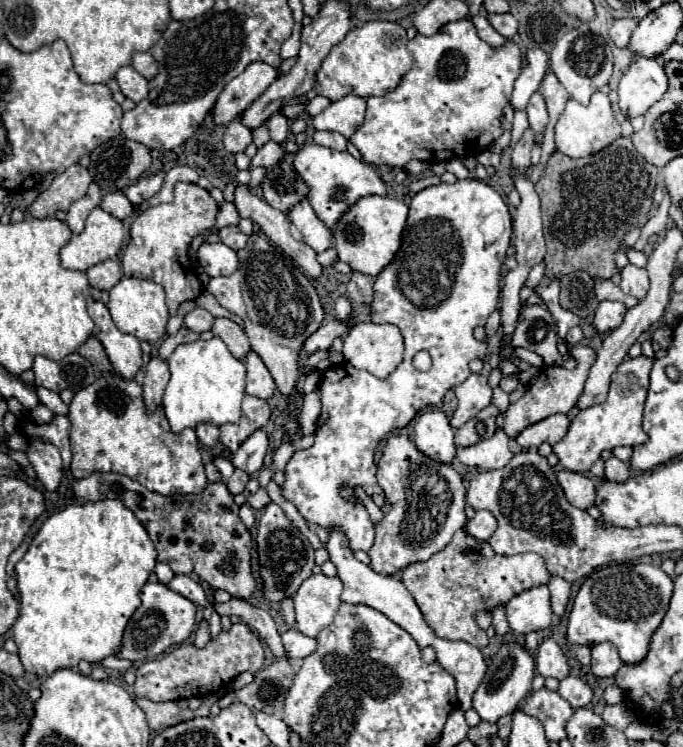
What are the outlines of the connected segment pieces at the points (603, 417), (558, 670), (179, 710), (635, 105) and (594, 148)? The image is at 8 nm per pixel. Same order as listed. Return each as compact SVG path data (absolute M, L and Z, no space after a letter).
M641 355L637 359L625 359L617 367L617 371L611 377L611 389L607 399L597 407L579 411L579 415L571 423L567 437L553 445L553 453L559 457L561 467L569 471L585 473L591 469L591 465L601 457L605 449L615 449L619 445L641 445L647 441L647 435L641 429L641 419L643 419L643 405L649 387L651 365L653 359Z
M545 639L539 645L537 655L535 655L535 669L543 677L555 677L559 681L569 675L567 657L563 655L561 647L551 639Z
M207 695L201 703L199 709L191 711L187 707L179 707L175 701L167 701L167 703L155 703L149 699L135 699L135 703L145 711L147 715L147 723L153 731L163 731L167 727L173 727L181 721L189 721L195 717L207 717L209 715L209 707L217 701L217 695Z
M637 59L619 81L619 107L629 119L645 115L667 91L667 75L657 59Z
M597 91L591 97L589 105L581 105L581 103L569 99L567 107L565 107L565 113L555 123L555 145L557 145L557 151L561 151L563 155L569 155L569 157L593 155L593 153L601 151L603 147L611 145L619 137L621 137L621 127L619 127L619 123L613 117L609 97L605 93L601 93L601 91Z

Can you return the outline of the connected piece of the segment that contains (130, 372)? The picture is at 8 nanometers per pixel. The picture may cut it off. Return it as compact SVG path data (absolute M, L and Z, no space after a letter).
M93 301L89 305L89 315L95 321L95 337L103 343L115 373L123 379L135 379L143 365L139 339L121 333L109 315L109 309L101 301Z

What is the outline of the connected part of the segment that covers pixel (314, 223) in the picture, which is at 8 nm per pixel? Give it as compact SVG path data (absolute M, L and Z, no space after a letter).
M301 201L289 209L289 219L295 223L295 227L303 233L303 239L309 247L313 247L317 253L323 253L331 247L333 235L321 223L321 219L315 215L313 207L307 201Z

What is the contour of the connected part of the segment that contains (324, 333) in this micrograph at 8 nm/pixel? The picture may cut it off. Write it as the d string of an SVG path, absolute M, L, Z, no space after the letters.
M331 321L327 325L321 325L313 335L309 335L309 339L305 339L301 349L309 355L317 353L317 351L325 351L331 347L335 337L345 335L347 329L349 329L349 323L341 323L341 321Z

